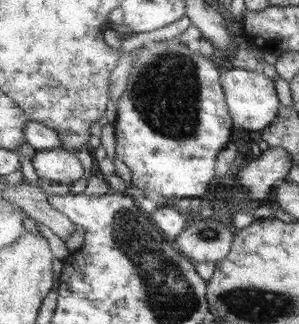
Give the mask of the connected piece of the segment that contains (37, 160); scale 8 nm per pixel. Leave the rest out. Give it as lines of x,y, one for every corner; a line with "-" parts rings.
64,147
37,151
31,162
39,177
70,186
86,176
86,166
75,151

